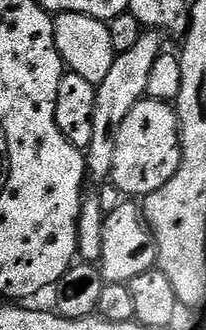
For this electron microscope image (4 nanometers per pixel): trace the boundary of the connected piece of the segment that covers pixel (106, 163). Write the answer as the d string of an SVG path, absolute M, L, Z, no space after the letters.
M154 30L144 31L143 37L130 50L118 53L113 67L105 82L97 85L97 106L93 112L93 138L85 149L87 158L87 174L93 181L103 182L110 177L113 170L114 155L117 154L117 130L121 130L121 122L129 118L129 110L137 106L147 96L149 73L153 71L153 62L165 51L164 37Z

